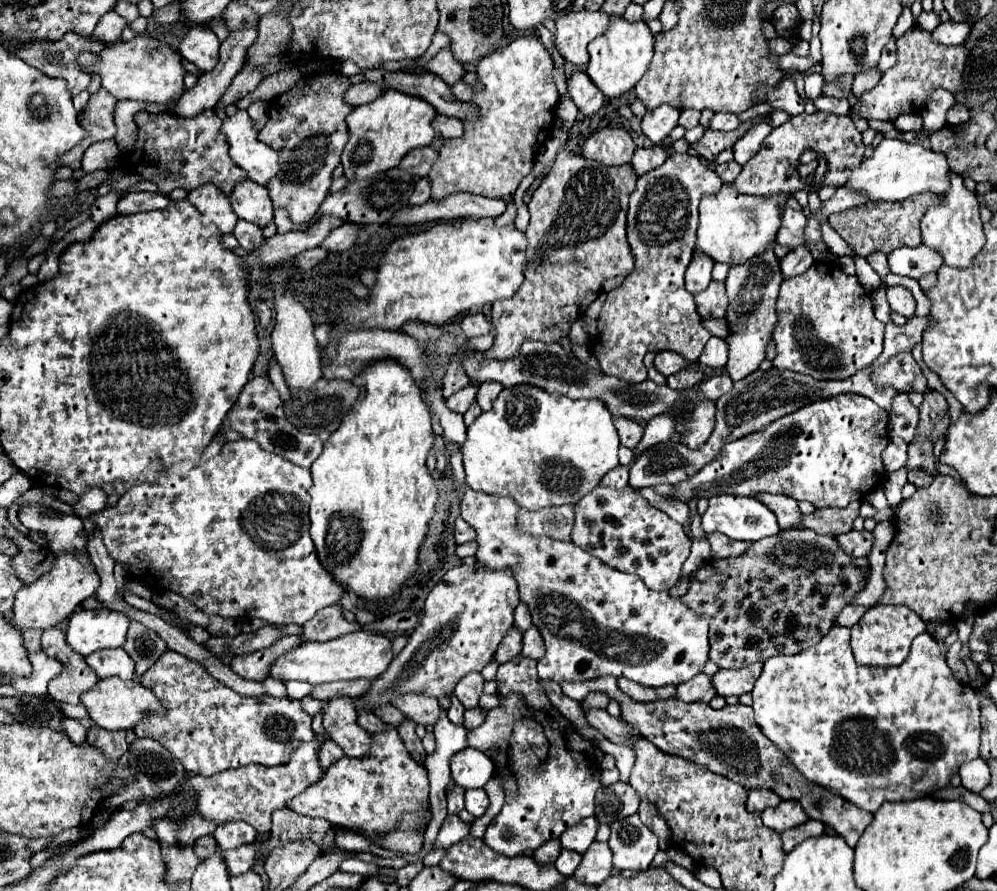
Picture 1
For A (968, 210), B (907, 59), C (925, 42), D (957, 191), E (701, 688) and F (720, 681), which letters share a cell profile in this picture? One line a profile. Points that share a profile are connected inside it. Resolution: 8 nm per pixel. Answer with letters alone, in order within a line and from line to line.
A D
B C
E
F

